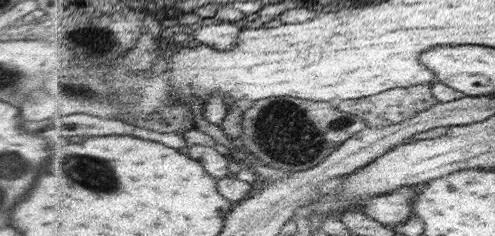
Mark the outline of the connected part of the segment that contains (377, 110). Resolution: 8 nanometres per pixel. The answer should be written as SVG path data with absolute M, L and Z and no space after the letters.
M432 85L393 88L374 96L343 100L338 106L344 112L361 116L370 127L392 126L414 118L440 103L440 99L432 92Z

